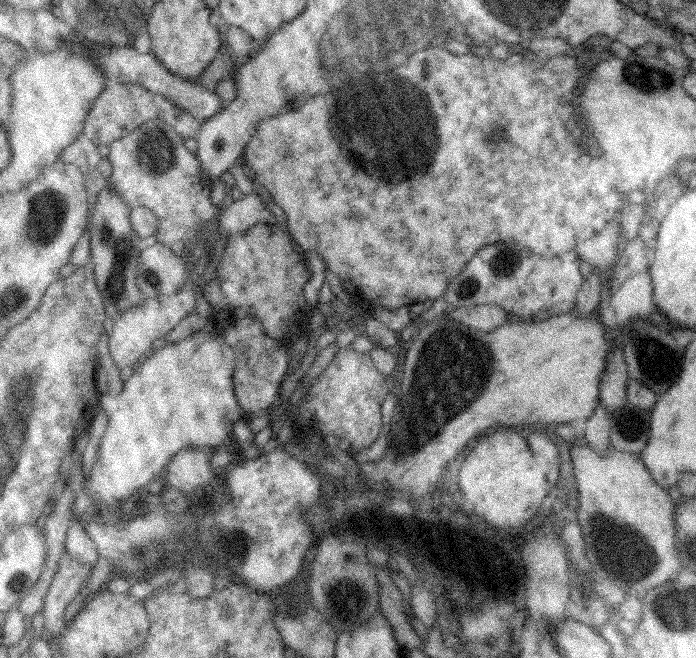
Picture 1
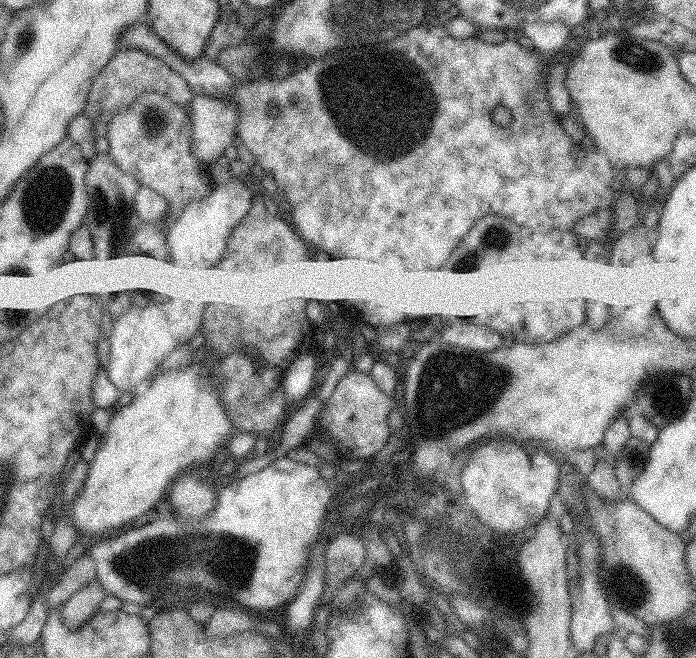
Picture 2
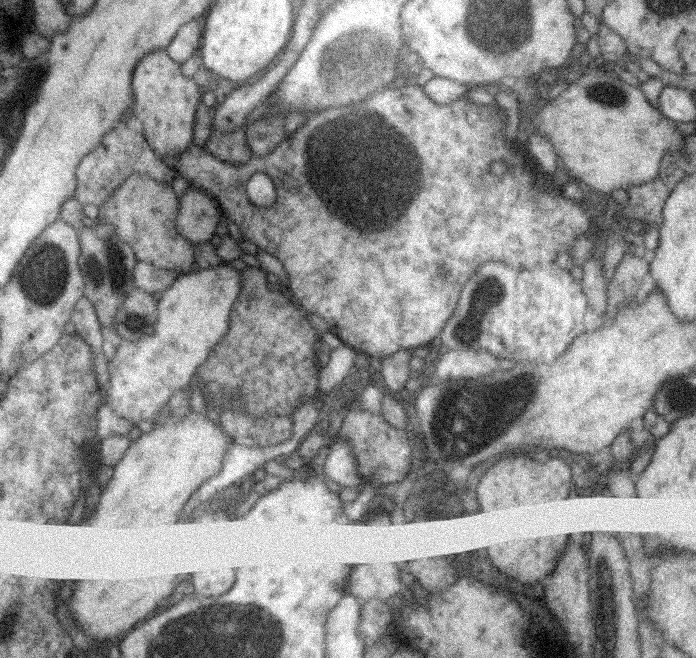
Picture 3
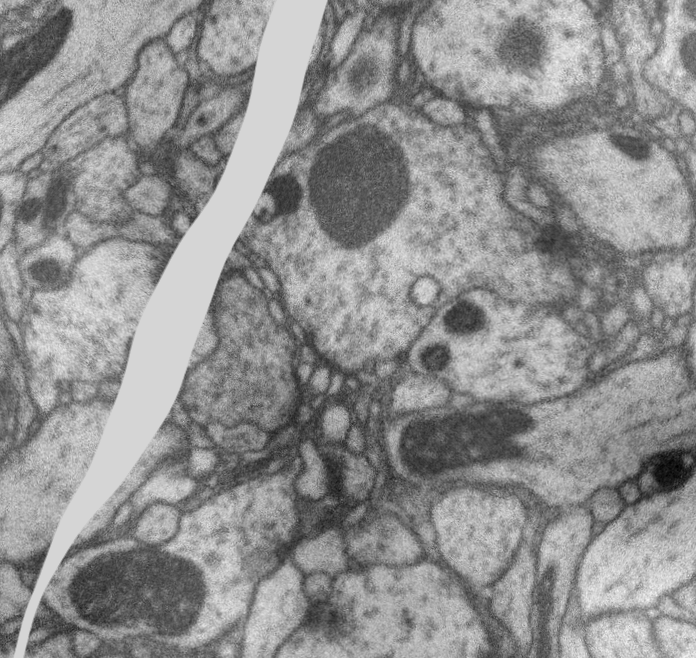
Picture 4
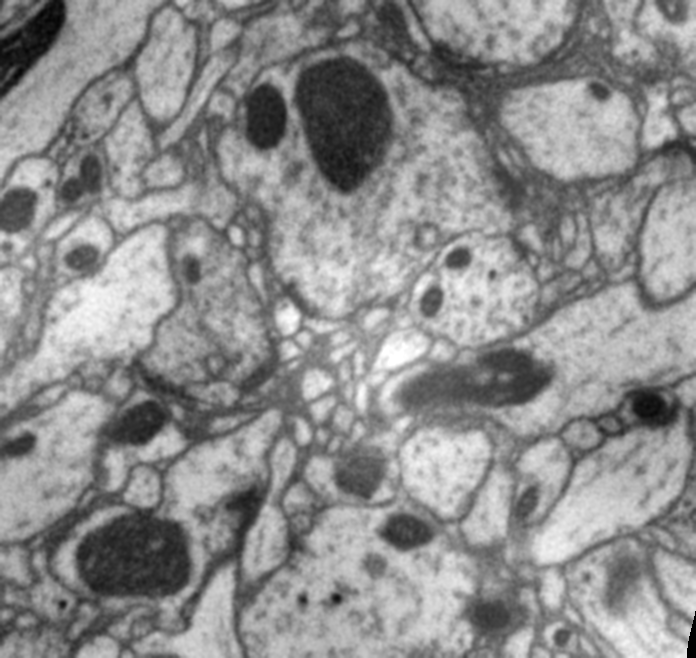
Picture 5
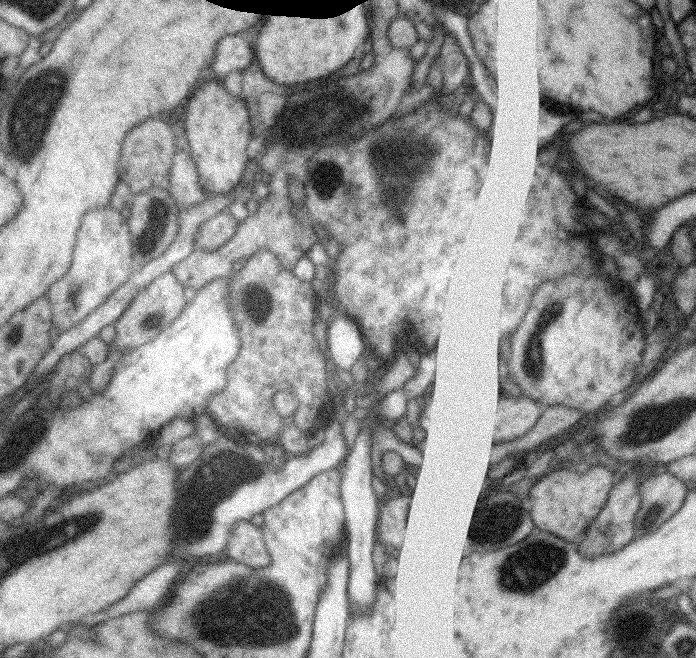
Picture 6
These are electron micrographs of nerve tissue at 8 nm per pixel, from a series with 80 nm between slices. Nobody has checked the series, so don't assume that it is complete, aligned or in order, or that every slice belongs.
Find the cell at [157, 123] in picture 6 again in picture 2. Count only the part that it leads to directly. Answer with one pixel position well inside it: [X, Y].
[127, 73]

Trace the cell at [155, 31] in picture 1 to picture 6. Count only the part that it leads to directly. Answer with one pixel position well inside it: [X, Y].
[216, 123]

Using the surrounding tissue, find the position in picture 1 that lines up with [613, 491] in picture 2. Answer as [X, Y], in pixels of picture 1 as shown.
[611, 461]

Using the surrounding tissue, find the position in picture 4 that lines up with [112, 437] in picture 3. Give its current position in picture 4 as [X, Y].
[39, 392]

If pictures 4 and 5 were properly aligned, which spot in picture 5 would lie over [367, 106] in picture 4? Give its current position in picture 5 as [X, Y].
[356, 39]

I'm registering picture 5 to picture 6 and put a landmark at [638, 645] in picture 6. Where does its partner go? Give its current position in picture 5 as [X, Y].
[513, 636]

